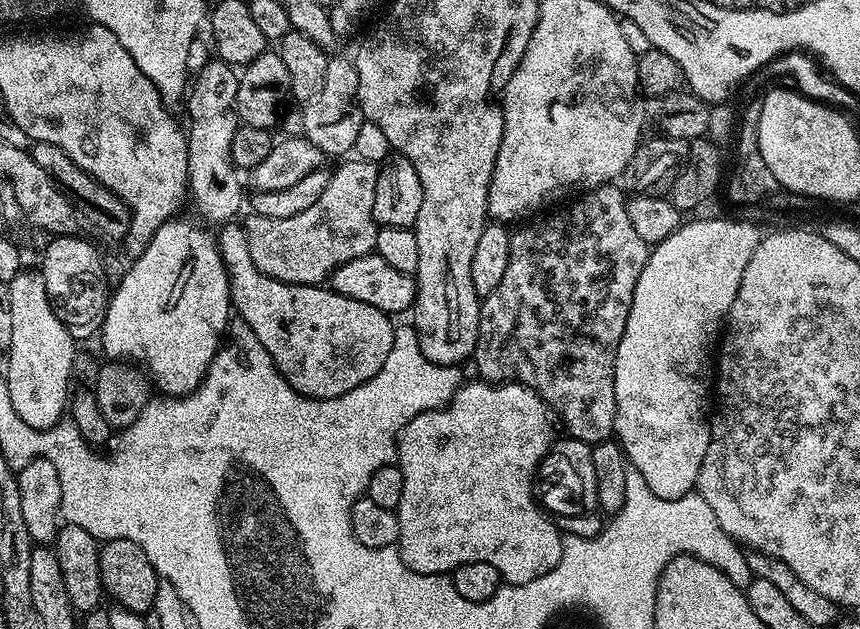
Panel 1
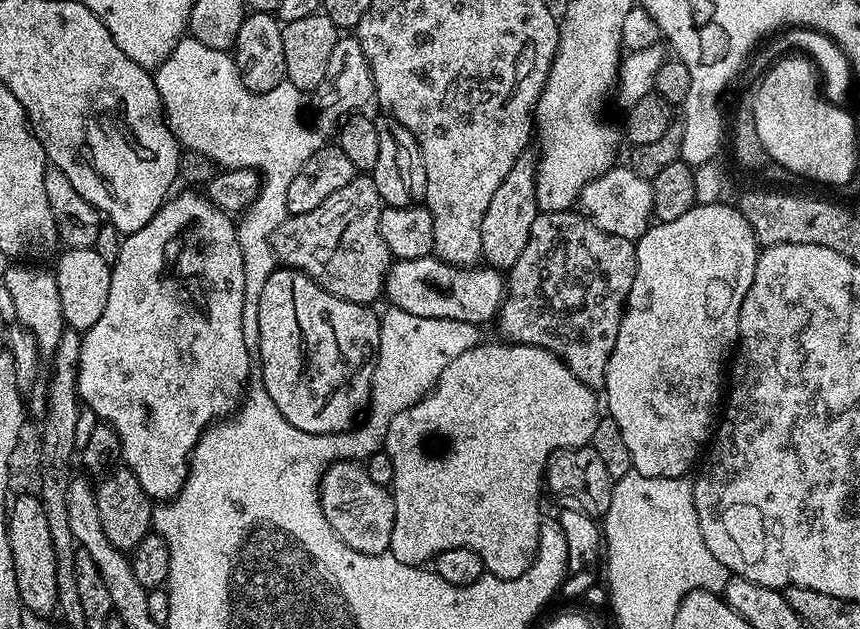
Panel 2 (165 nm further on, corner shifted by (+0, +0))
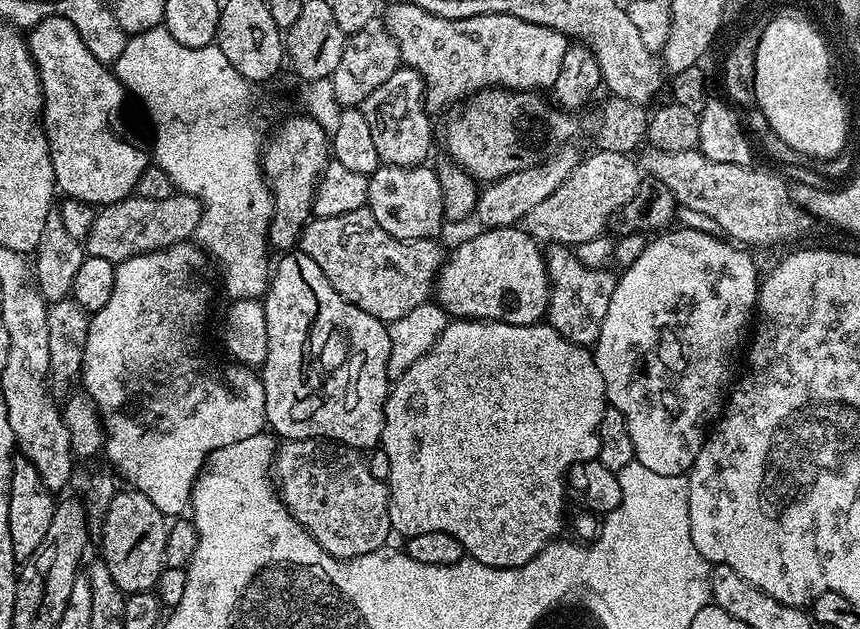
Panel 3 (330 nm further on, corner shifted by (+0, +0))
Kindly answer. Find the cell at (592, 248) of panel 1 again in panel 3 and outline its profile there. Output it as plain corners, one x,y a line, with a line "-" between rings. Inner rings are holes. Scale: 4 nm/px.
553,244
547,249
544,265
548,267
550,291
546,322
551,328
558,330
558,334
562,334
562,338
566,338
571,344
592,346
595,345
598,334
602,330
606,310
610,310
610,298
616,289
617,277
615,275
611,276
604,268
587,268
572,252
575,251
567,244

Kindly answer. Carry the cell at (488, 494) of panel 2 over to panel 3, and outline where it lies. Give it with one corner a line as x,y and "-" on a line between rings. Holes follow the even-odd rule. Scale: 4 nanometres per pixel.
453,319
446,326
446,330
442,330
438,342
434,342
432,349
422,358
418,358
418,362
414,362
414,366
410,366
410,370
406,370
406,374
395,377
394,383
388,389
388,401
384,407
384,429
380,435
380,444
390,458
390,478
386,483
388,485
388,509
390,510
390,522
392,523
393,533
399,534
401,532
401,537
404,538
417,536
418,534
430,534
431,532
450,534
450,538
458,538
458,542
471,559
482,562
486,566
494,566
495,568
517,568
526,562
530,562
547,544
552,543
553,540
561,535
560,527
563,524
565,527
564,496
566,497
566,477
568,472
574,464
583,460
597,459
600,455
600,423
602,422
602,414
605,407
604,383
602,382
602,374
598,374
598,366
593,353
585,345
571,344
566,338
562,338
562,334
558,334
558,330
551,328
547,322
539,324
503,324
493,320

